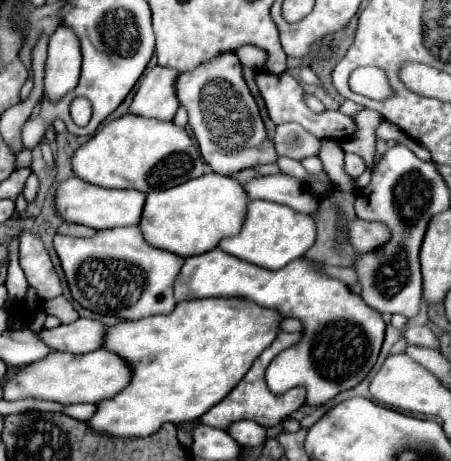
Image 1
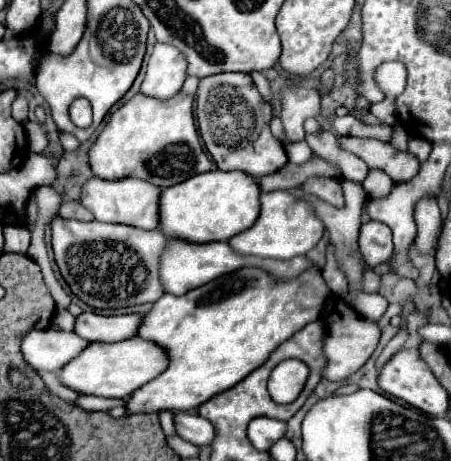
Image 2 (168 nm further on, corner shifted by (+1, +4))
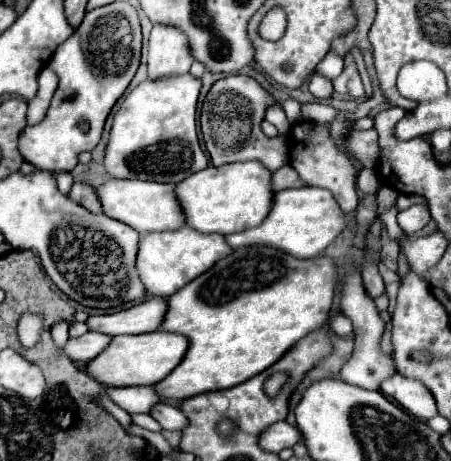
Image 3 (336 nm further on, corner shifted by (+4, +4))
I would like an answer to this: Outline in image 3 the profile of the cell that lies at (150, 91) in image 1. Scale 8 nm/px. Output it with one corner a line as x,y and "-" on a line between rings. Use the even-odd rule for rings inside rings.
154,26
148,44
148,78
158,80
164,76
182,76
192,66
188,42
178,28

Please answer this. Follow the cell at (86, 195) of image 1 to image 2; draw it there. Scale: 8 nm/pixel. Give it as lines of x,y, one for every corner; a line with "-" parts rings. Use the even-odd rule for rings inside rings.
91,178
83,186
81,202
95,214
99,222
119,222
127,226
137,226
143,230
157,230
159,228
159,196
161,190
155,184
147,184
145,180
125,178
125,180
101,180

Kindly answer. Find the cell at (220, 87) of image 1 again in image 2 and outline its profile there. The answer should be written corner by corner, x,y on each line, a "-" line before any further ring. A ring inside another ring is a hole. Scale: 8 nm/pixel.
225,72
225,74
207,76
199,82
199,88
197,88
199,134
201,134
201,138
205,142
205,148
213,156
219,170
243,170
243,172
247,172
255,178
261,178
261,176
273,174
279,168
283,168
287,164
285,148
281,146
281,142
277,138
273,138
273,134
269,130
265,130
269,126
271,118
273,118
271,106
267,104
267,108
265,108
265,102
261,98
261,94
257,92
257,88
255,88
249,74

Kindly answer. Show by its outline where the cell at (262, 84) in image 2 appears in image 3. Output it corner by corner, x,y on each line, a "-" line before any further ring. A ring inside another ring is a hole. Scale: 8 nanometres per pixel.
278,102
272,104
272,106
266,110
266,120
272,122
272,124
278,128
280,134
286,134
286,132
290,130
290,122
286,120
286,114
284,114
284,110
282,110
282,106
280,106

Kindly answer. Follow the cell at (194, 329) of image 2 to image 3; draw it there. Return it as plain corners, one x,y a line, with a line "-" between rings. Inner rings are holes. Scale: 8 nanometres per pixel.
244,246
234,250
234,254
220,260
216,268
210,268
208,272
204,272
204,276
198,276
180,292
166,298
168,312
162,320
160,330
186,336
188,350
182,362
172,370
172,374
168,374
162,382
154,384
156,394
168,400
184,402
186,398
204,392
238,386
244,380
260,374
302,336
326,324
334,300
334,282
336,266
326,256
300,260
268,246

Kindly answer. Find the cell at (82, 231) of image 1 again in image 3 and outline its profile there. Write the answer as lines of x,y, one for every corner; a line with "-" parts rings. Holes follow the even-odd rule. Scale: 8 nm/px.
74,184
70,194
68,194
70,200
74,200
76,204
84,206
88,212
92,214
100,214
102,208
100,208
100,202
96,200
96,194
94,194
94,188
88,186
88,184

